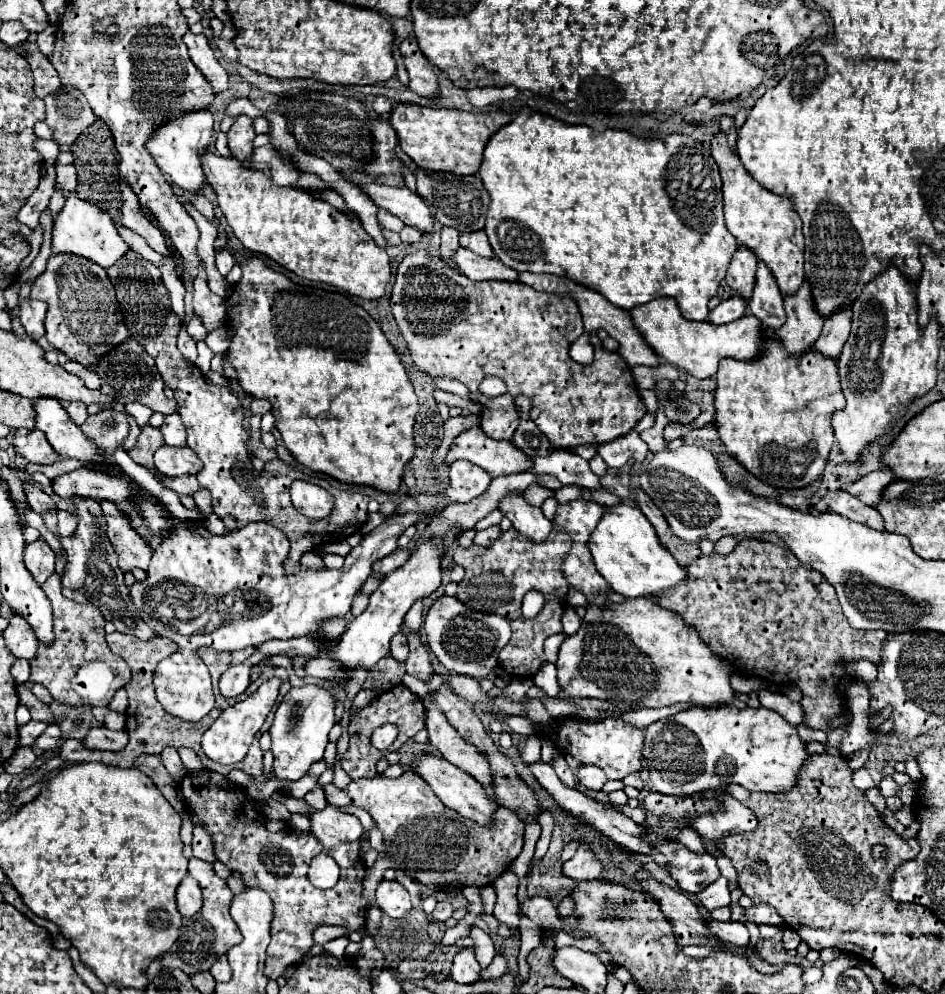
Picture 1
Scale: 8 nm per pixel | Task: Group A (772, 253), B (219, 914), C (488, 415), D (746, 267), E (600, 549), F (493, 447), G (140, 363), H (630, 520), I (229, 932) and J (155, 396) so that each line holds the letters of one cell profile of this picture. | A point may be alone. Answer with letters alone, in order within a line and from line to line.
A
B I
C
D
E H
F
G J

